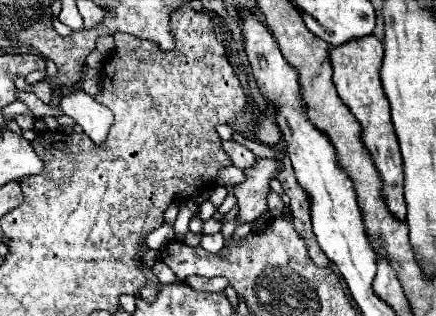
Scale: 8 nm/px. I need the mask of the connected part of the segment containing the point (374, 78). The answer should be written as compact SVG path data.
M369 34L365 38L357 38L341 46L331 46L329 58L333 62L333 82L337 86L339 98L349 106L353 116L363 126L363 142L371 152L371 158L377 164L377 170L383 178L383 196L389 204L389 210L403 220L407 216L407 204L403 200L403 162L399 142L395 138L395 130L391 124L391 108L379 82L383 44L373 34Z

